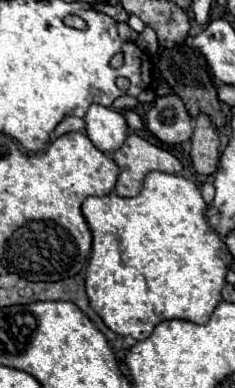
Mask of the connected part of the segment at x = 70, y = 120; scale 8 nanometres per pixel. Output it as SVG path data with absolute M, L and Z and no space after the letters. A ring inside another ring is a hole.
M64 117L58 127L54 129L54 135L60 137L64 133L72 133L72 131L84 131L84 121L80 117Z

